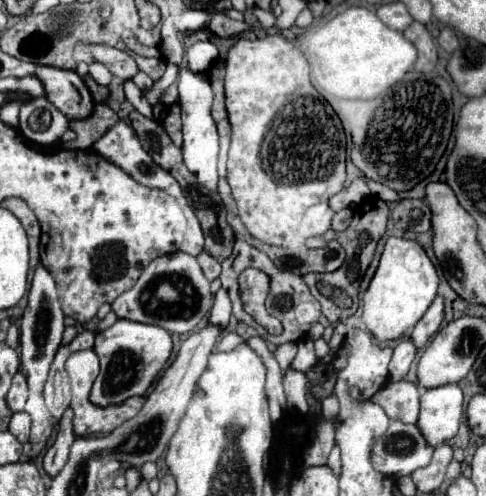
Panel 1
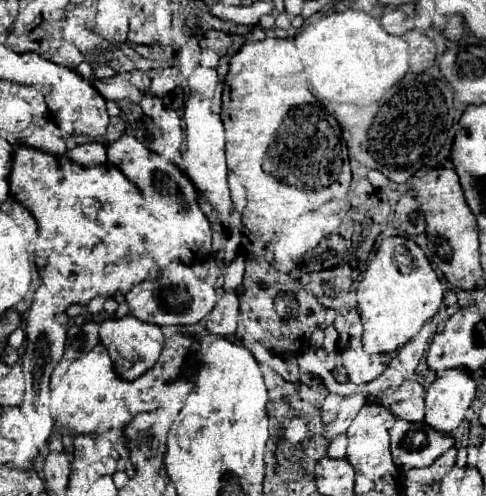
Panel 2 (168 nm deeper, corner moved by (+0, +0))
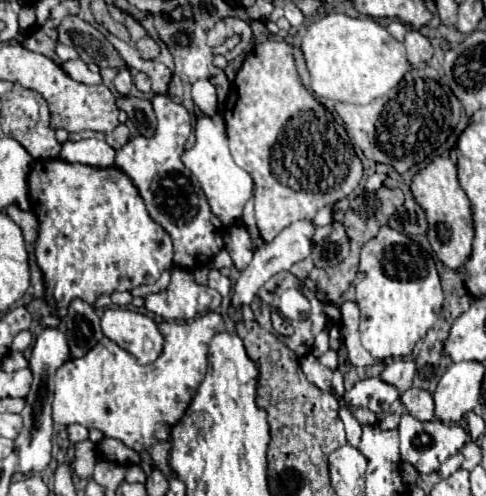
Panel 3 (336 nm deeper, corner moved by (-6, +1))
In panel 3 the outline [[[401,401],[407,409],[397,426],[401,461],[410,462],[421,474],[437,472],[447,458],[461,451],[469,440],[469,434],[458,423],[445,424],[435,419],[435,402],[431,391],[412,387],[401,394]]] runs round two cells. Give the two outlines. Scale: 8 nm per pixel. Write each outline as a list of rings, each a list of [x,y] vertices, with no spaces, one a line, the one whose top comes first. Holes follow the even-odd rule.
[[[412,387],[401,394],[407,413],[421,422],[435,419],[435,402],[431,391]]]
[[[409,413],[402,415],[397,434],[401,461],[410,462],[421,474],[437,472],[443,462],[461,451],[469,440],[469,434],[458,423],[445,424],[438,419],[421,422]]]

